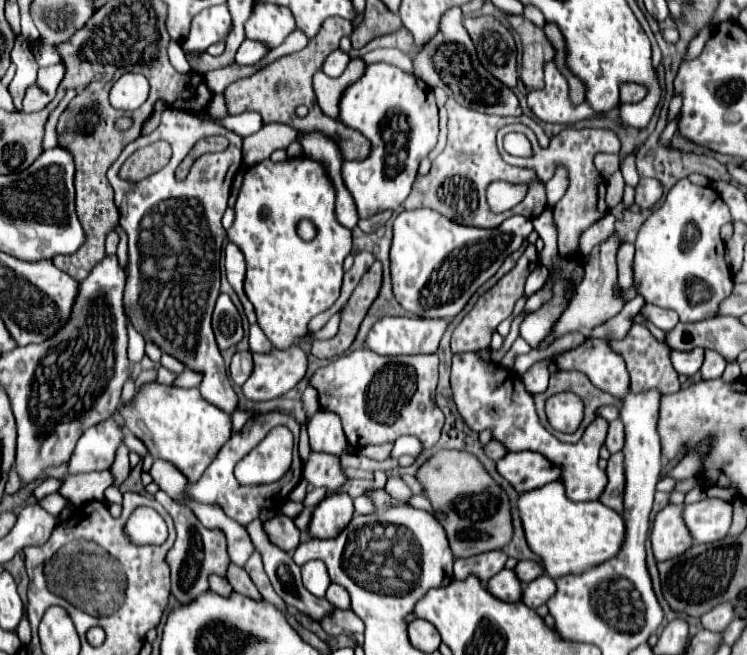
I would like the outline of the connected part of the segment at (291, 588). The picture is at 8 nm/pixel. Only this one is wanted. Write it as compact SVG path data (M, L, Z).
M258 519L258 521L252 521L250 525L246 525L246 529L248 529L248 533L250 533L250 539L252 539L252 543L254 543L256 551L262 555L264 569L266 569L266 573L268 573L270 581L272 581L274 591L276 591L276 593L284 599L284 603L286 603L286 605L296 607L298 611L302 611L302 613L306 613L306 615L310 615L312 619L322 619L326 613L330 613L330 611L334 609L334 607L332 607L326 599L318 599L318 597L314 597L312 593L308 593L308 591L304 589L302 579L300 579L300 567L294 563L292 555L288 555L286 551L278 549L278 545L274 545L274 543L268 539L268 535L266 535L266 531L264 531L264 523L262 523L260 519Z

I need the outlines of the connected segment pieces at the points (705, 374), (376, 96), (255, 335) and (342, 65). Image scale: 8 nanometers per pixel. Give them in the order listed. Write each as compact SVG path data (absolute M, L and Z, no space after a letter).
M706 349L706 359L704 359L704 365L700 369L702 379L718 379L718 377L722 377L724 367L726 367L726 359L720 353Z
M368 65L364 77L342 95L340 121L348 127L356 125L374 145L374 151L364 161L346 161L346 169L342 169L346 187L358 205L360 219L384 209L398 209L410 193L420 161L428 157L438 141L438 107L432 89L422 79L394 65Z
M258 323L250 325L248 335L250 335L250 349L252 349L252 353L270 353L272 351L272 343L262 333L262 329L260 329Z
M336 49L336 51L332 51L332 53L328 55L328 59L324 61L322 71L324 71L328 77L340 77L340 75L344 73L344 69L346 69L348 61L350 61L348 53L344 53L344 51Z

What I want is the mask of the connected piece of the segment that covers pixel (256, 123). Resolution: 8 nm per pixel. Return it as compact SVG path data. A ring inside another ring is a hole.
M242 113L242 115L234 115L234 117L230 115L230 117L222 119L220 123L226 125L230 131L238 133L240 137L248 137L264 127L264 121L258 113Z

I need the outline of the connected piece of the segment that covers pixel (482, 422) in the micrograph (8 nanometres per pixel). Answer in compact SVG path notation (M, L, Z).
M458 353L452 359L452 391L460 415L474 431L492 429L494 439L502 441L510 451L538 451L554 465L562 467L562 483L572 501L596 501L606 489L606 471L598 467L598 451L608 433L608 421L594 419L578 443L560 443L538 421L532 395L514 371L500 365L486 365L476 353Z

